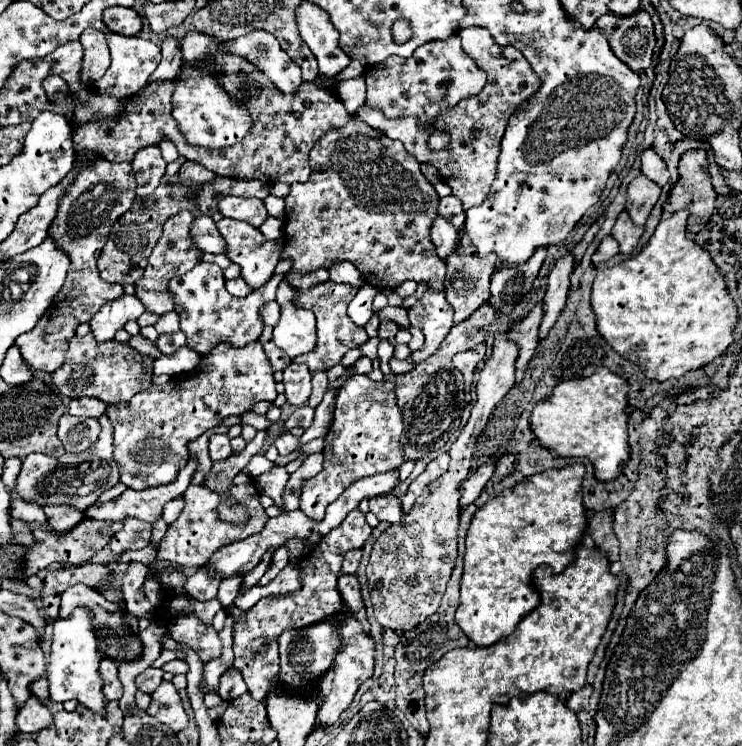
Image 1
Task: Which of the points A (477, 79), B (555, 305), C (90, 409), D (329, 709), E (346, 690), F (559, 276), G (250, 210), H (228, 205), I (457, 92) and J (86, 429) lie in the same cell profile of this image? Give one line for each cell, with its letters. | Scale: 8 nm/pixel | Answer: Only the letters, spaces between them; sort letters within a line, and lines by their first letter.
A I
B F
C
D E
G H
J

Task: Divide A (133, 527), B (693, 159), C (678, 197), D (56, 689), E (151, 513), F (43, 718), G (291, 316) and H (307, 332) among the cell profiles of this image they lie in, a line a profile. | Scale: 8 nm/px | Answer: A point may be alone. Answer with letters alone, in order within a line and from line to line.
A
B C
D
E
F
G H

